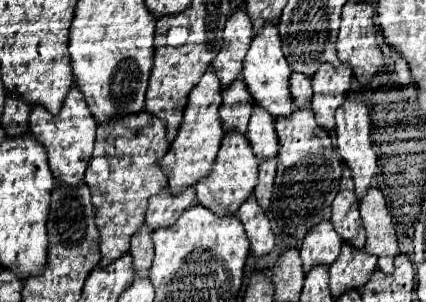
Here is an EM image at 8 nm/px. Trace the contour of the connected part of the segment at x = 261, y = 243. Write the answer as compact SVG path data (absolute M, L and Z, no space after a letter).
M250 195L238 209L238 219L244 225L244 231L250 241L250 249L254 255L266 255L274 247L274 235L270 229L270 221L266 211L260 207L254 195Z

